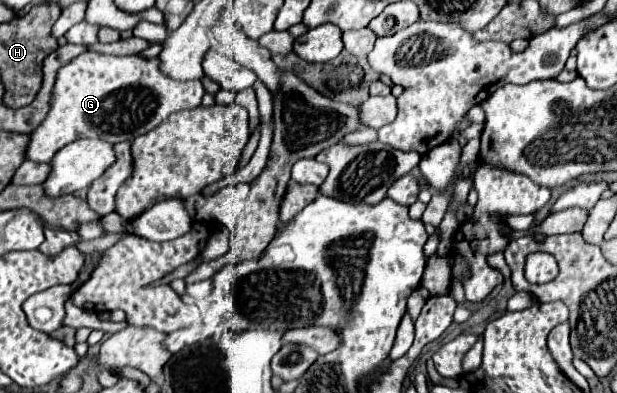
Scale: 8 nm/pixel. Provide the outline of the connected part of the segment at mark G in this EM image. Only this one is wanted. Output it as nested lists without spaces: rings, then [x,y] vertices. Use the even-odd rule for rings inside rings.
[[[86,51],[58,69],[50,111],[30,133],[26,159],[48,163],[58,149],[76,139],[102,139],[106,143],[130,141],[154,129],[170,113],[198,107],[202,97],[204,87],[200,81],[178,83],[162,75],[158,71],[158,57],[142,61],[138,55],[114,57]]]

